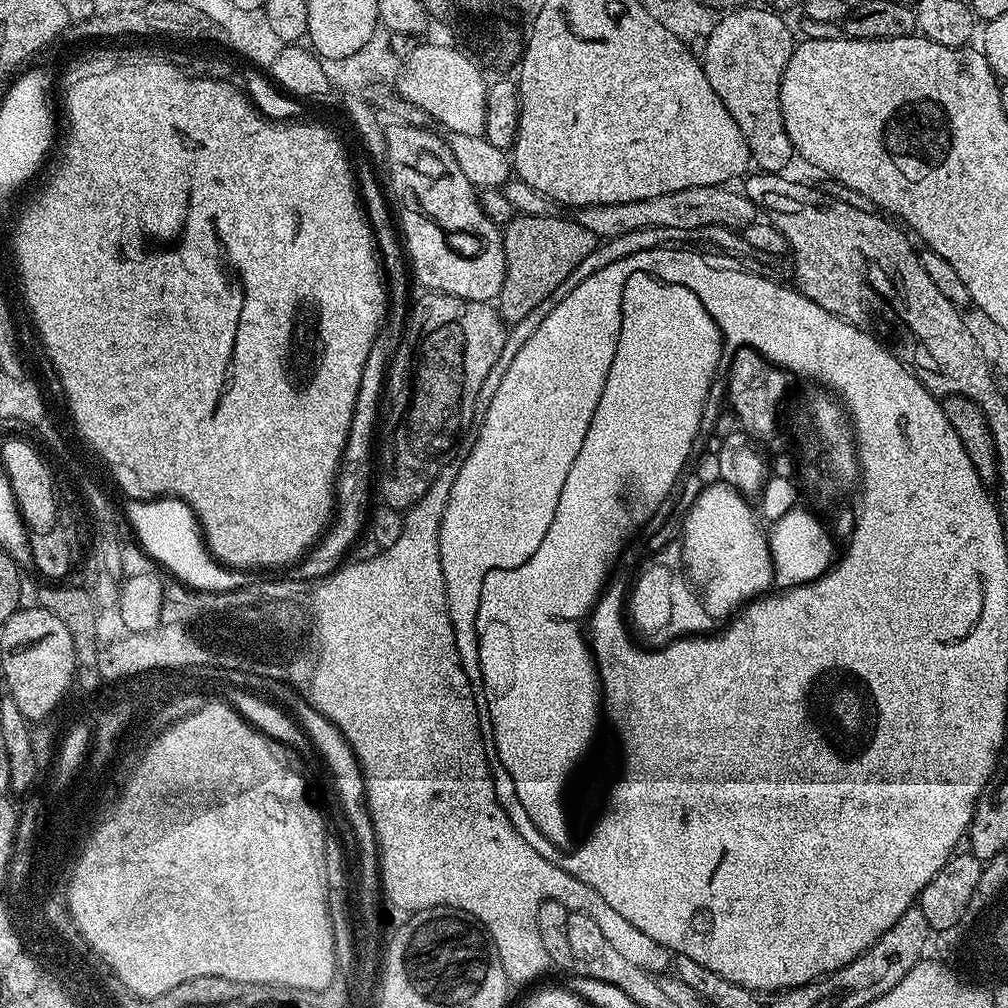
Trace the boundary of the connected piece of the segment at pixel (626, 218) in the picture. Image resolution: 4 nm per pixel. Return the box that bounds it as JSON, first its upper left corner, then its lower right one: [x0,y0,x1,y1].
[574,184,758,241]

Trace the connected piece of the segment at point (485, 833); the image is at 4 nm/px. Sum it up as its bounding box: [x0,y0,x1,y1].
[307,466,674,985]

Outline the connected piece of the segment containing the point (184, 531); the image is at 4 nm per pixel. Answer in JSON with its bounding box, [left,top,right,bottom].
[126,498,237,594]

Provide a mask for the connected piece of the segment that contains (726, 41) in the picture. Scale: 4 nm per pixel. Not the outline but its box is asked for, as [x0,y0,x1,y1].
[702,6,794,174]

